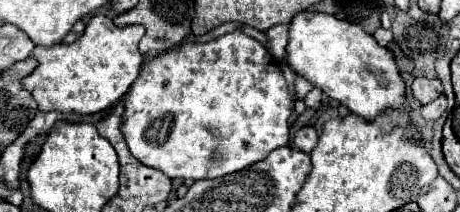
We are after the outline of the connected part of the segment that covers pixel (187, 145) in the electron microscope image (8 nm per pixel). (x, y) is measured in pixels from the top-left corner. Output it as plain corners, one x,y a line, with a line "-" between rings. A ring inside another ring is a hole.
234,29
232,33
224,33
220,37
216,37
214,41
206,41
206,43
182,43
178,49
168,49
162,51
154,57
146,57
142,61
140,73
138,77
132,81
130,89
124,95
124,115
122,115
122,135
126,139
126,145
130,149
130,153
144,163
146,167
158,169
164,175
168,175
170,179
214,179
214,177
224,177
228,173
240,171
256,161
264,161
274,149
280,149
288,143
288,117
292,113
292,93
288,89
288,83
284,79
284,73
280,69
280,63
266,51
266,47
262,47
256,39
252,39
250,35
246,35
240,29

